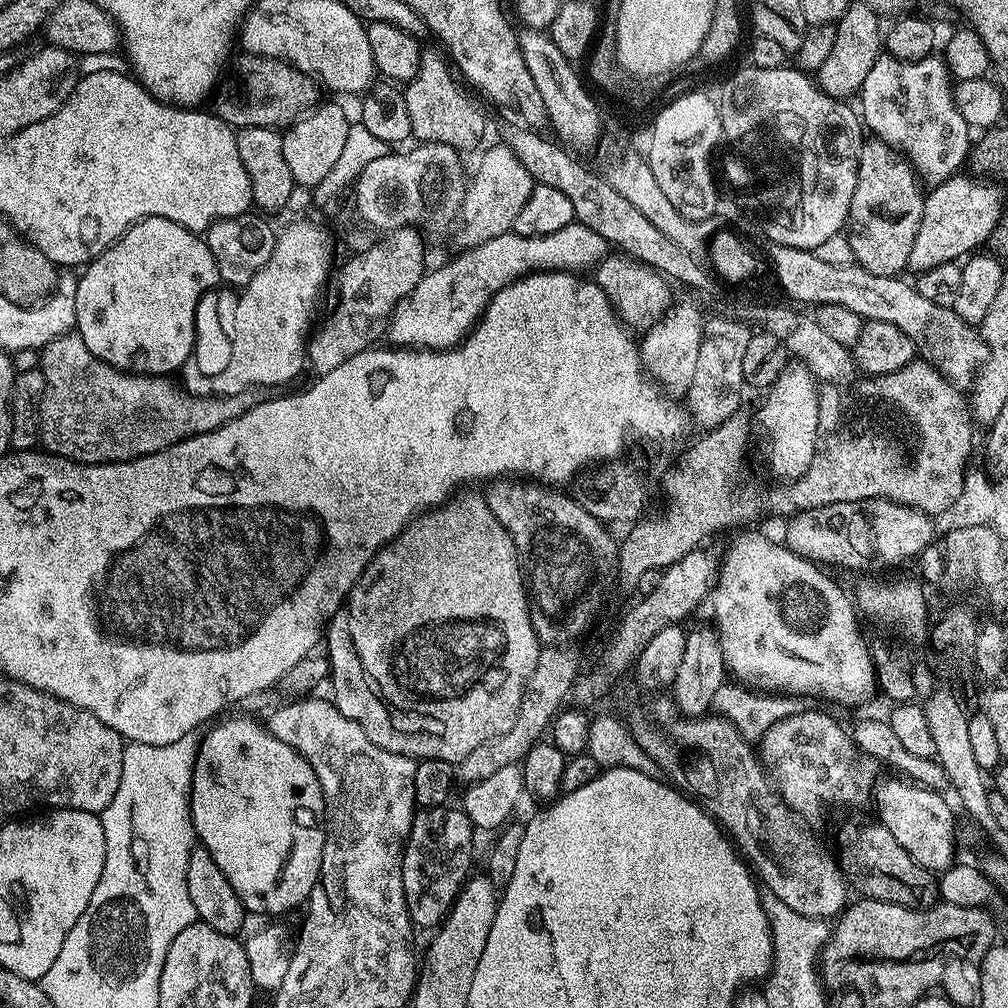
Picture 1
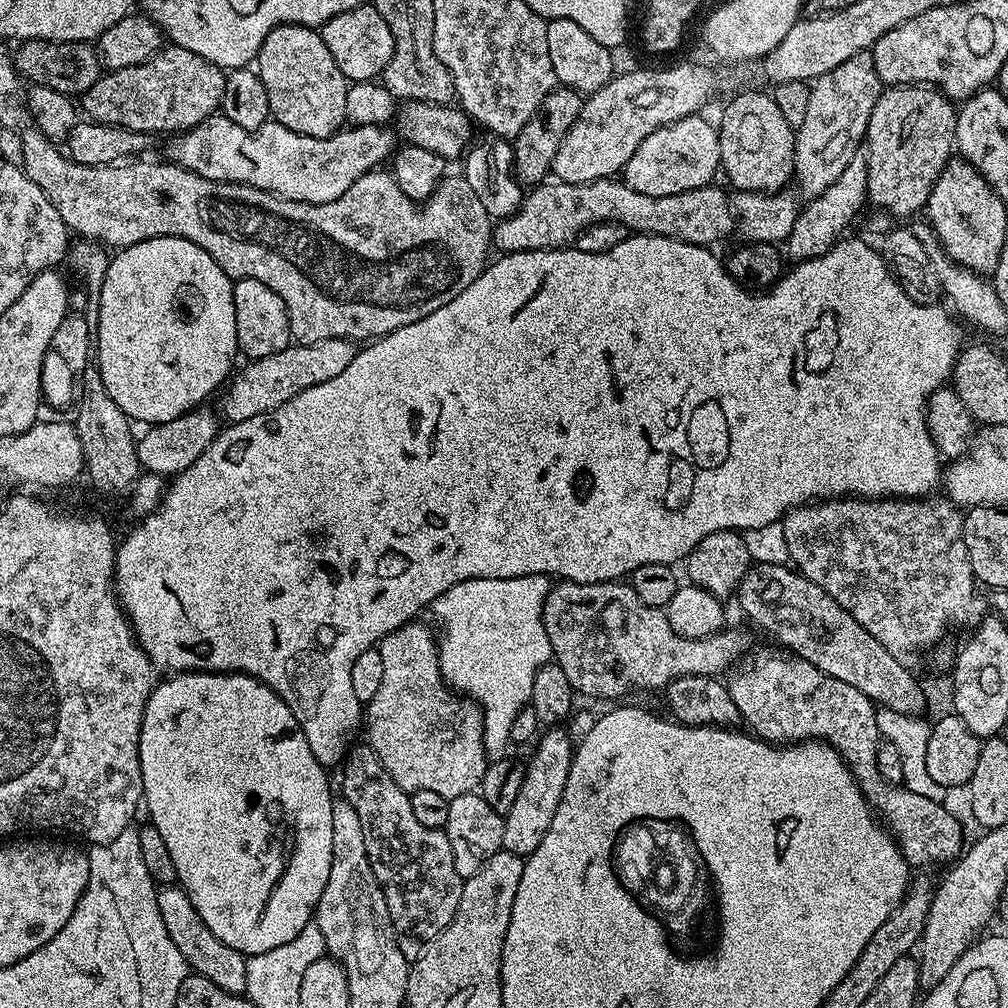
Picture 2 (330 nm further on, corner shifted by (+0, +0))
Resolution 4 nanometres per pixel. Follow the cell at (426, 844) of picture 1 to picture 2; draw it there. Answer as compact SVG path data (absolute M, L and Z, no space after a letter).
M366 742L353 743L348 755L342 761L344 768L343 799L358 814L358 822L362 822L362 838L366 838L366 854L370 858L370 866L382 884L382 894L386 898L386 906L390 910L392 924L396 928L398 950L409 962L415 962L424 952L424 947L450 926L454 914L458 910L458 902L462 898L464 880L454 866L454 850L450 850L450 838L447 831L438 828L427 828L414 819L410 811L409 793L393 782L390 774L380 765L380 759L372 752Z

